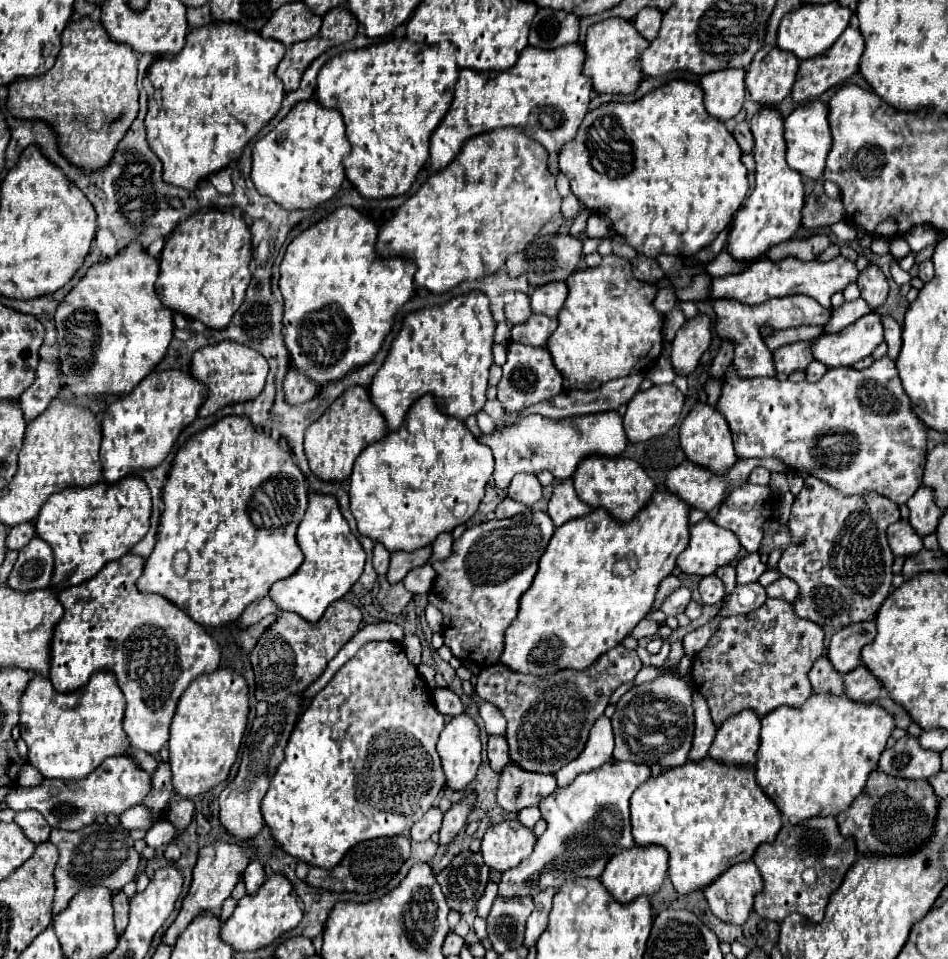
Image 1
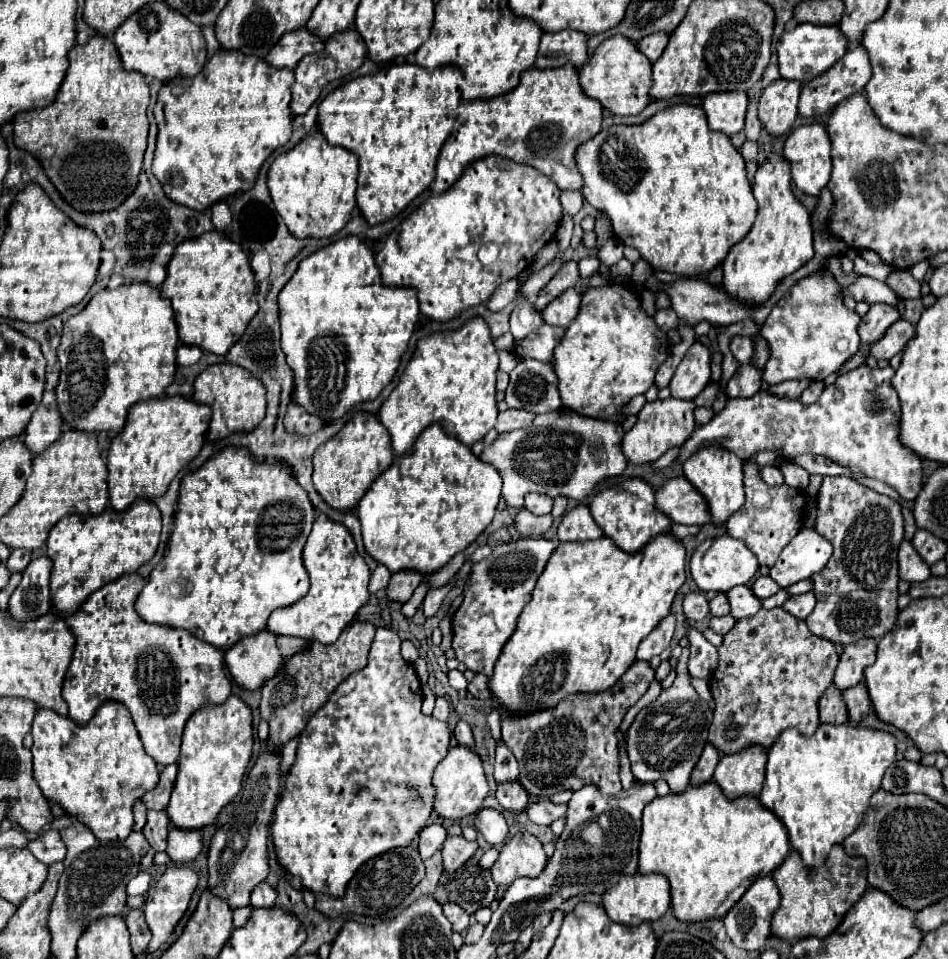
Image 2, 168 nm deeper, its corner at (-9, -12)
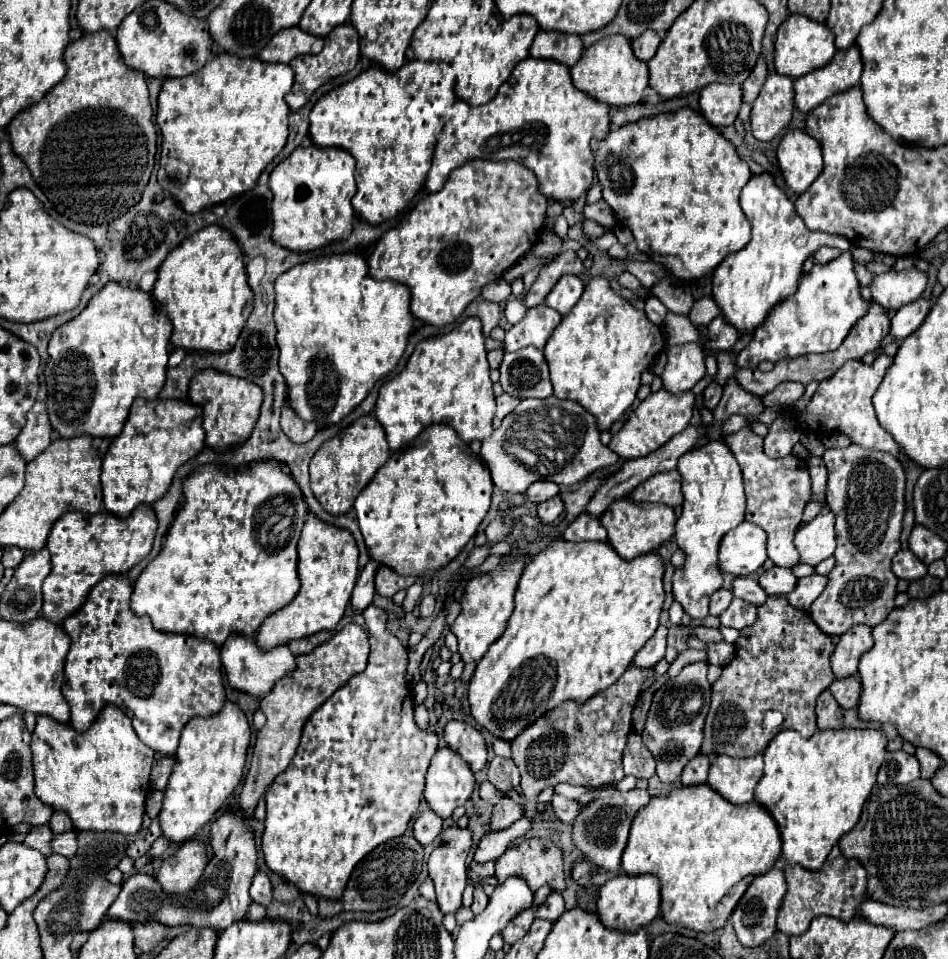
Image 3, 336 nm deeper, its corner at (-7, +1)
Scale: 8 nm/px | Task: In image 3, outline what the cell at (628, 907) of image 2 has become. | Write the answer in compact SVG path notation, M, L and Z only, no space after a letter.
M621 872L619 876L607 880L601 890L599 890L599 900L597 900L597 914L607 928L615 928L619 932L633 932L641 926L647 926L657 914L659 914L659 894L661 894L661 884L659 878L653 874L637 874L629 876Z

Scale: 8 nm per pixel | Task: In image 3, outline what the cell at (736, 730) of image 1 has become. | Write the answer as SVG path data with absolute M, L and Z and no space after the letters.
M727 754L715 756L709 770L709 786L733 804L753 802L753 790L763 776L763 754L749 758L731 758Z

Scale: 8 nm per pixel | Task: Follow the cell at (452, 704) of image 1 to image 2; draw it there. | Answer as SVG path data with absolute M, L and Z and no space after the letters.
M459 721L455 731L453 731L453 737L457 739L457 745L463 745L463 747L469 747L471 751L475 751L475 741L473 741L473 733L471 733L471 727L465 723L465 721Z

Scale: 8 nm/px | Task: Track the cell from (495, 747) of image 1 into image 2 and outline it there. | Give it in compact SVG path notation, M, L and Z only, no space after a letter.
M503 783L497 787L497 801L505 811L521 813L527 807L529 793L519 783Z

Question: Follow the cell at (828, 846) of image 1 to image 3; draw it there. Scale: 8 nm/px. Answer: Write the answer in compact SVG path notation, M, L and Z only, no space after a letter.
M835 846L827 856L821 870L807 870L797 864L785 864L787 894L777 914L777 928L787 936L803 934L815 916L833 916L837 920L849 922L857 912L865 896L867 872L863 864L855 858L845 858L841 848Z

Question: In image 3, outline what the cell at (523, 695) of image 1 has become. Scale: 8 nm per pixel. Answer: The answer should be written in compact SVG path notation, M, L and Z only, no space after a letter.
M629 664L617 684L597 692L585 704L565 700L561 706L549 710L545 716L529 724L511 742L511 754L521 772L521 790L527 800L535 802L545 786L569 782L573 786L605 786L617 784L625 774L621 754L631 730L631 710L641 694L645 682L653 682L653 668L639 668Z

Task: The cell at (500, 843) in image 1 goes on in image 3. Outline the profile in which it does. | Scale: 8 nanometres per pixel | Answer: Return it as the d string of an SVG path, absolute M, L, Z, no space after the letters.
M531 838L513 844L501 858L497 858L495 876L499 882L513 874L523 876L533 890L541 888L543 884L551 884L555 892L565 888L561 850L545 838Z

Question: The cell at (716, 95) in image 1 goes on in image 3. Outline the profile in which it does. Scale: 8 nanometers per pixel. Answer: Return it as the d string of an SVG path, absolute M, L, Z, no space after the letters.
M713 82L701 90L699 106L711 126L729 126L737 120L737 112L741 108L741 86Z

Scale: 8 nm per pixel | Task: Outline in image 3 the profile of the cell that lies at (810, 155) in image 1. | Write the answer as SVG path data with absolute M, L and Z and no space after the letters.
M789 130L777 148L777 160L787 186L795 192L805 192L823 170L821 144L805 130Z

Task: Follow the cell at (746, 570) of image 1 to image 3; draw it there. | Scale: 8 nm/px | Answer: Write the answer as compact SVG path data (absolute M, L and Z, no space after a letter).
M773 566L771 570L765 570L761 576L759 576L759 584L761 588L771 596L771 594L789 594L795 584L797 584L797 578L793 576L793 572L789 568L779 568L779 566Z

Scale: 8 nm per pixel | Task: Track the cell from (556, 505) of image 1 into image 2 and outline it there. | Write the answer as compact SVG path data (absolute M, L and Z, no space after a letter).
M577 505L559 523L559 541L593 541L603 537L601 527L593 521L589 507Z

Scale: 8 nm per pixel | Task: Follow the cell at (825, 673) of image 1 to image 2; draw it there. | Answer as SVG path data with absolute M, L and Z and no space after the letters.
M831 685L819 699L819 719L821 723L829 723L829 725L847 723L847 707L841 691L835 685Z

